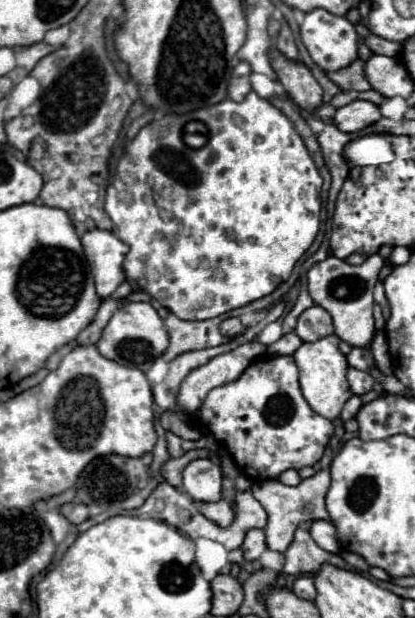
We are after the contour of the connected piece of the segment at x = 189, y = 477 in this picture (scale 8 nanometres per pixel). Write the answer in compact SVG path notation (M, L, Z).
M195 459L183 469L183 489L193 501L221 499L221 467L211 459Z

